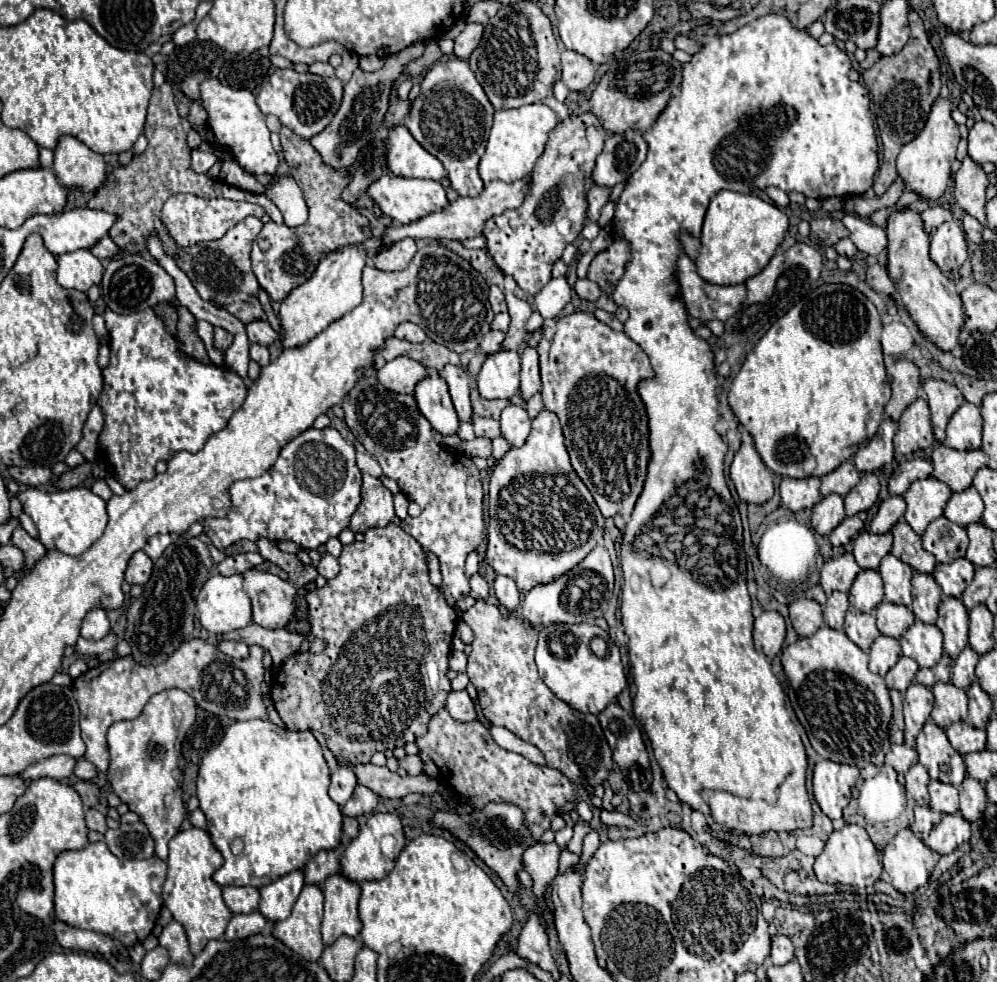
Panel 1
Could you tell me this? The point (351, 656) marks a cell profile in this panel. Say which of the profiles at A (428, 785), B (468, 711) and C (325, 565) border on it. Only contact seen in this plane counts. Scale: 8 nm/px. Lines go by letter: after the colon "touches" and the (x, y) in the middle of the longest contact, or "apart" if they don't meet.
A: touches (360, 764)
B: touches (446, 697)
C: touches (338, 572)

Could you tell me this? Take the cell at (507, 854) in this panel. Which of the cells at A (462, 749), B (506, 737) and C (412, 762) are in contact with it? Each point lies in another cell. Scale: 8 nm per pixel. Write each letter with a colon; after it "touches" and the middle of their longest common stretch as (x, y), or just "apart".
A: touches (514, 805)
B: apart
C: apart

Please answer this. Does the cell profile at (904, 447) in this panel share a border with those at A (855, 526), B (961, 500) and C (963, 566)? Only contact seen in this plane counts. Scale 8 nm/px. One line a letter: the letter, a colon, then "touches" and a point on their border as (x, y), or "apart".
A: apart
B: apart
C: apart

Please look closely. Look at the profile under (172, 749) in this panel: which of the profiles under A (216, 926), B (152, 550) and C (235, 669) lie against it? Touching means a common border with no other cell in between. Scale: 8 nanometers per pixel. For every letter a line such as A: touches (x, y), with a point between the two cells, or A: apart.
A: touches (168, 842)
B: apart
C: touches (140, 713)

